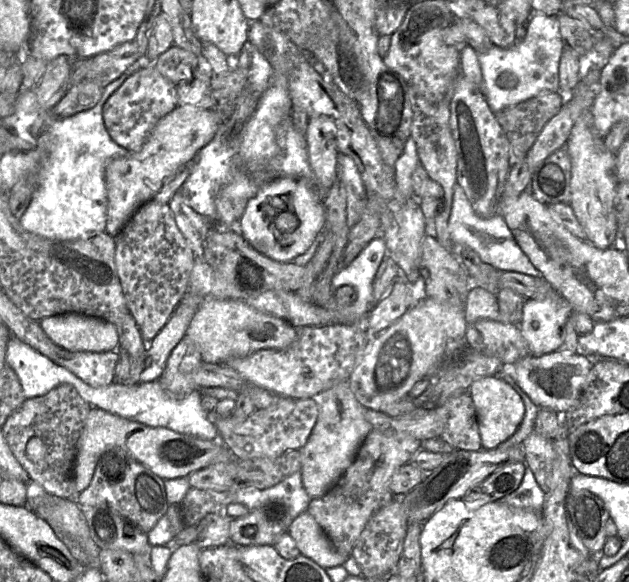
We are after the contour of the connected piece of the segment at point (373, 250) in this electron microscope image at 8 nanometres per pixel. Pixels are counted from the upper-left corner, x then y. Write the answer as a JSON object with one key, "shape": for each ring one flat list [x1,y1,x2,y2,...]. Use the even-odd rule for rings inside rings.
{"shape":[[376,239,367,245,359,255,346,268,335,273,331,279,331,292,340,287,348,285,358,290,358,282,368,282,372,271,377,271,383,260,377,260,377,255,384,255,384,239],[377,254,377,255,373,255]]}

